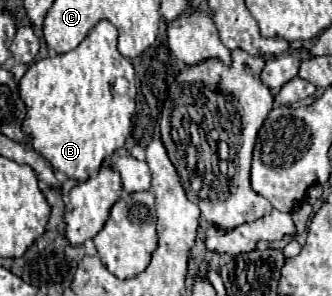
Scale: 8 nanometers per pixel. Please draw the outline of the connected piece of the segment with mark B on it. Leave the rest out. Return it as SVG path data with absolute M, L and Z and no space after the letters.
M100 21L76 49L32 63L18 83L26 105L22 131L56 171L74 181L94 177L102 161L124 147L132 129L136 74L130 59L118 53L116 39L116 27Z

